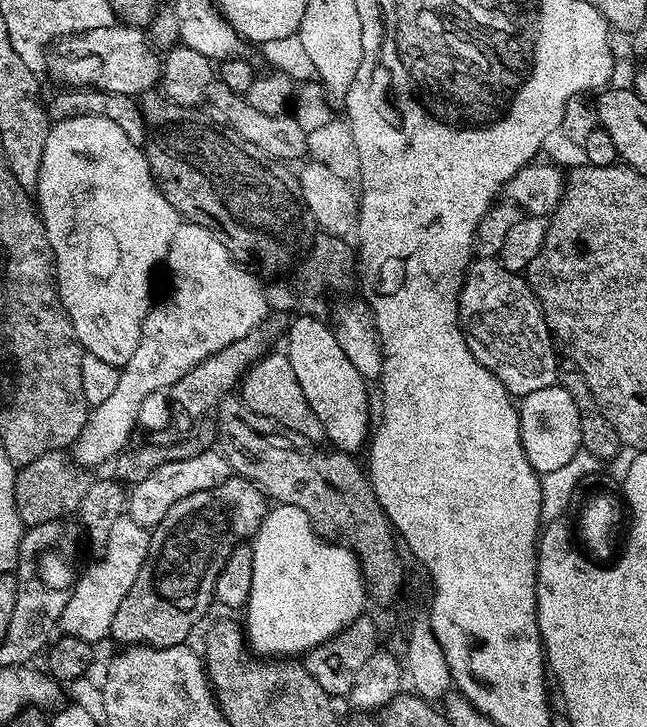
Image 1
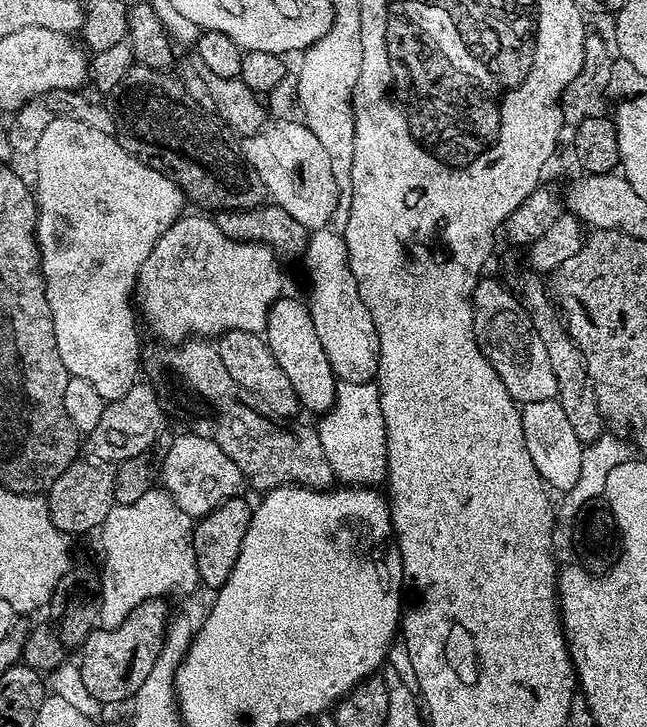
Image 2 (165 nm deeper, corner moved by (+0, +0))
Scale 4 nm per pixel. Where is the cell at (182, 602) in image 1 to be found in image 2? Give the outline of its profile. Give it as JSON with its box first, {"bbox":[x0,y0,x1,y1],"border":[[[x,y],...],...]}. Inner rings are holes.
{"bbox":[78,599,170,706],"border":[[[163,599],[142,602],[117,628],[97,627],[87,636],[78,649],[78,665],[83,685],[90,690],[94,698],[104,706],[131,701],[132,697],[146,682],[154,662],[162,650],[164,633],[168,630],[170,608]]]}

